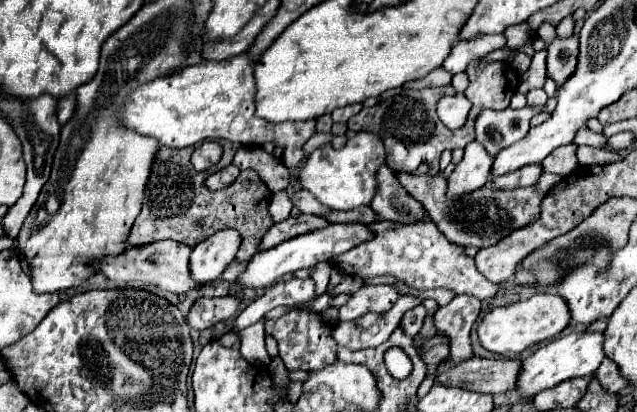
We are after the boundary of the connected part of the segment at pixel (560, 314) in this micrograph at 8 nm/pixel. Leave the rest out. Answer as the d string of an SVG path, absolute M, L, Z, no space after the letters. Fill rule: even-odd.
M534 293L524 301L488 311L478 325L478 337L484 349L514 357L514 355L520 355L524 349L528 349L530 345L542 343L562 333L562 329L566 329L568 323L570 323L570 311L566 301L562 301L562 297L554 293Z

